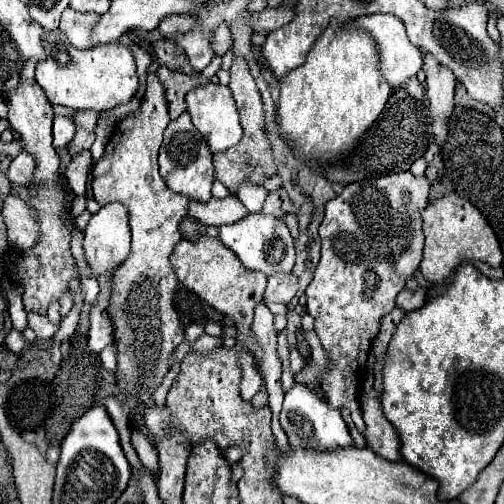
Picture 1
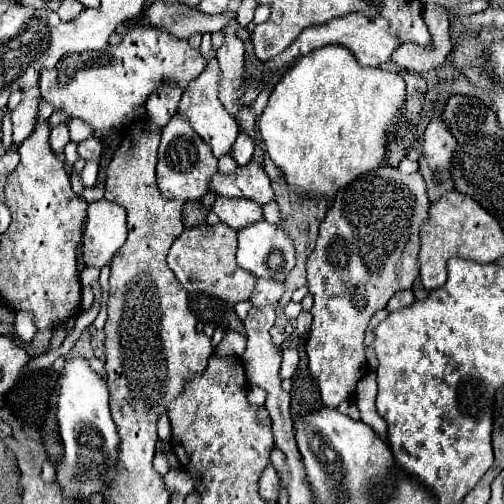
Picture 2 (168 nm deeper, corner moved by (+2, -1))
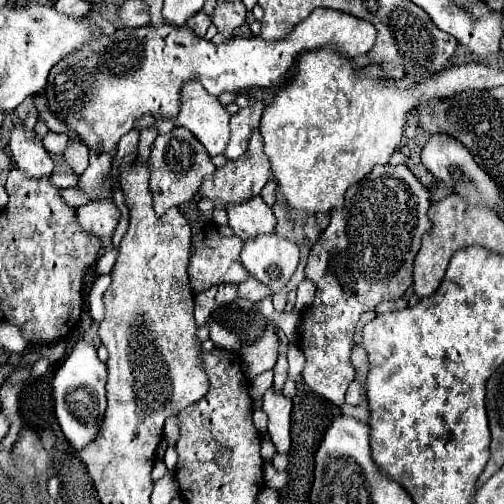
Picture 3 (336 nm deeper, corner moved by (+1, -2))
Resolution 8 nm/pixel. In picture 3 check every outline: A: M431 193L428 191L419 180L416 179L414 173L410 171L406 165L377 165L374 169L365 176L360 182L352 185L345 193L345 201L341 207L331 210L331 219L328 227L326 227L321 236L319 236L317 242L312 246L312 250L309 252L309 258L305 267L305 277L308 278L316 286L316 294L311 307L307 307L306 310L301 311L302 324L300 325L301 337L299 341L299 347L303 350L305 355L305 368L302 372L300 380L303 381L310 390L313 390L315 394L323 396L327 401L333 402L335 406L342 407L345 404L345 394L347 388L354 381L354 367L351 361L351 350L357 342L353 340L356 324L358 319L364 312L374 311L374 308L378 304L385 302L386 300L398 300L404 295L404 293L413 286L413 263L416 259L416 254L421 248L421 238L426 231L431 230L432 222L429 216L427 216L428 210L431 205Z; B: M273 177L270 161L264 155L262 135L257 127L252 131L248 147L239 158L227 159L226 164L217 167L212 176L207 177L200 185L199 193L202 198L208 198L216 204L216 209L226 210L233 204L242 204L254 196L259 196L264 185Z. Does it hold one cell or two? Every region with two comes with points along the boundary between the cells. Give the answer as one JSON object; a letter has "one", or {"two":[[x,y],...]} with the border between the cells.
{"A":"one","B":"one"}

